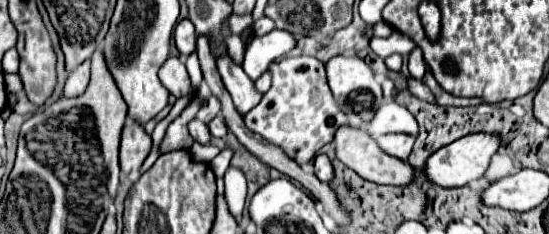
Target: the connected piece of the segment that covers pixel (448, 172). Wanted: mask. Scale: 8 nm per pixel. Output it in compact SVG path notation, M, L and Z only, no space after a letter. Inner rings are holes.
M471 133L467 137L461 137L449 145L445 145L443 149L435 151L429 161L427 161L427 177L441 185L441 187L461 187L467 185L475 179L479 179L483 175L483 171L489 167L489 159L491 155L499 149L501 145L501 137L495 133Z

